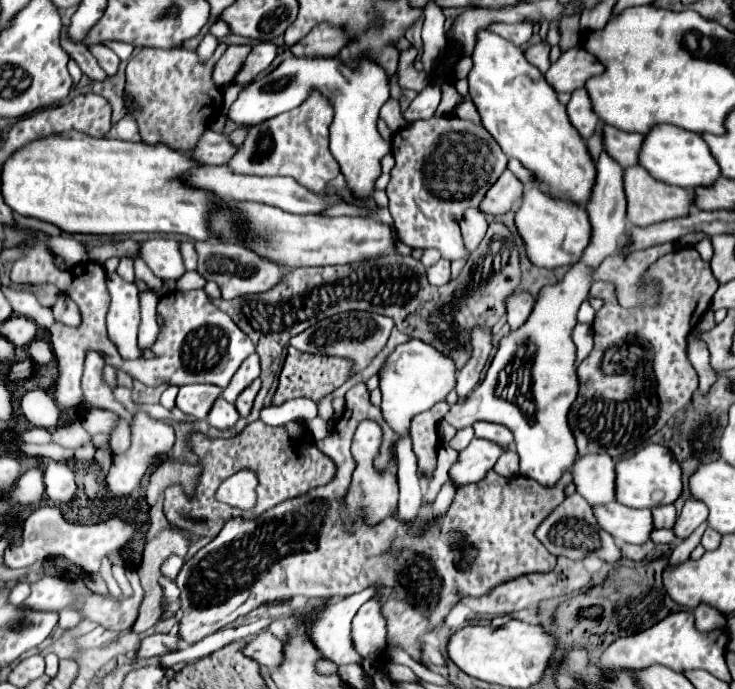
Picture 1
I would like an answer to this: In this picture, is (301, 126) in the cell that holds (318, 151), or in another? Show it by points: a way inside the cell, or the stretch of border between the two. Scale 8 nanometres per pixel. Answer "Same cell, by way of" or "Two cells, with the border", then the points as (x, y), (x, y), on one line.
Same cell, by way of (306, 140)

